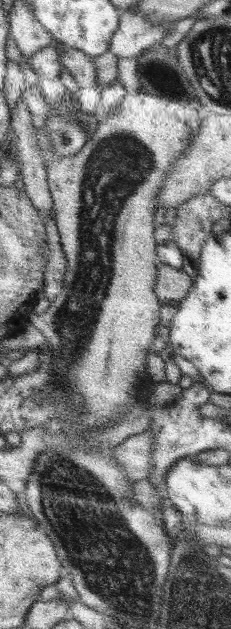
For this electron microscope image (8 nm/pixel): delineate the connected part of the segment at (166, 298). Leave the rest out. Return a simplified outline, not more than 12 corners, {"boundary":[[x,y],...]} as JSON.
{"boundary":[[167,264],[157,265],[154,294],[159,304],[178,304],[193,279]]}

